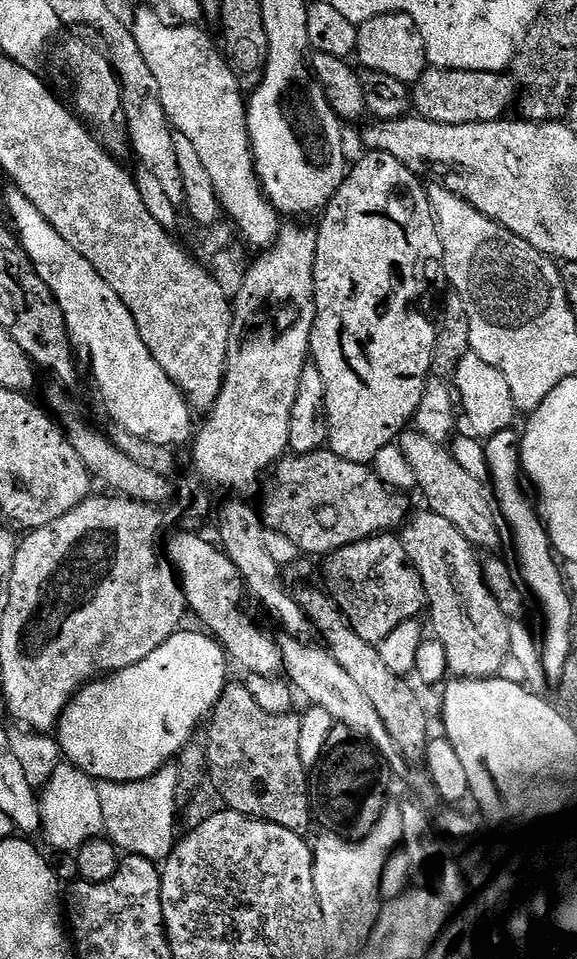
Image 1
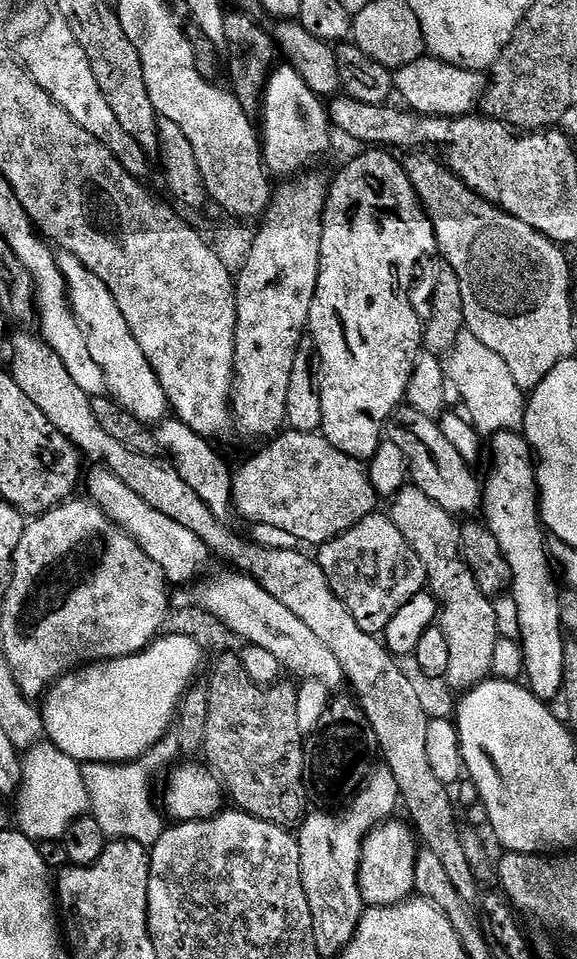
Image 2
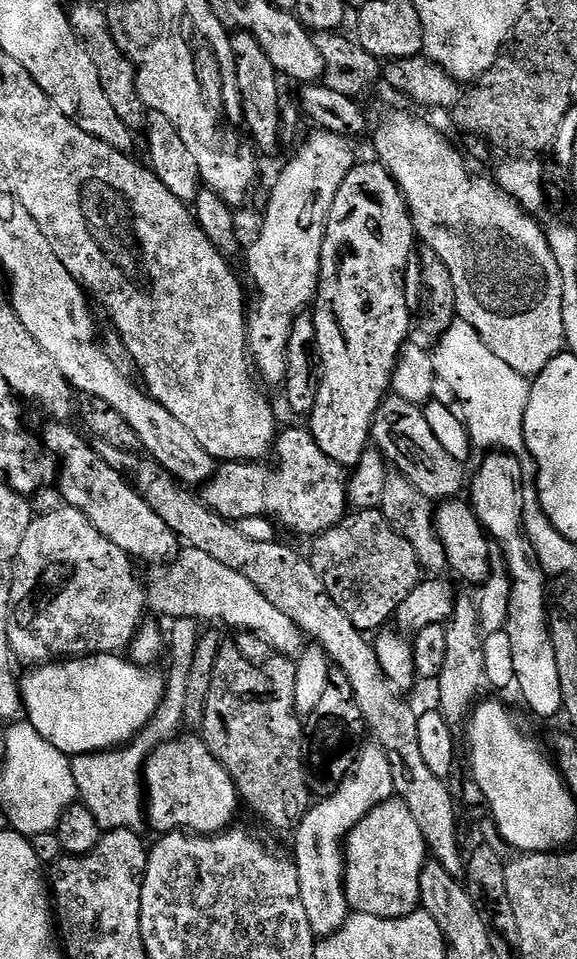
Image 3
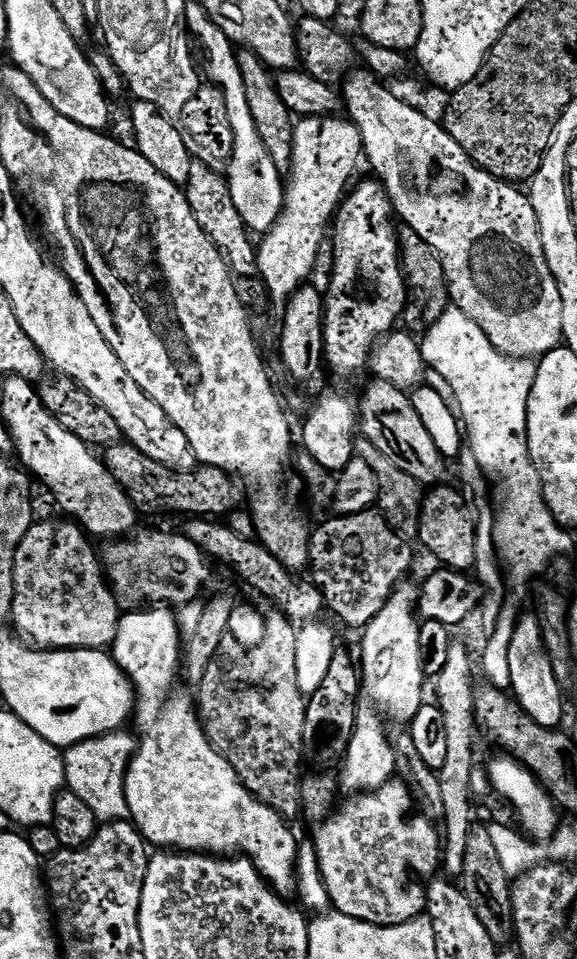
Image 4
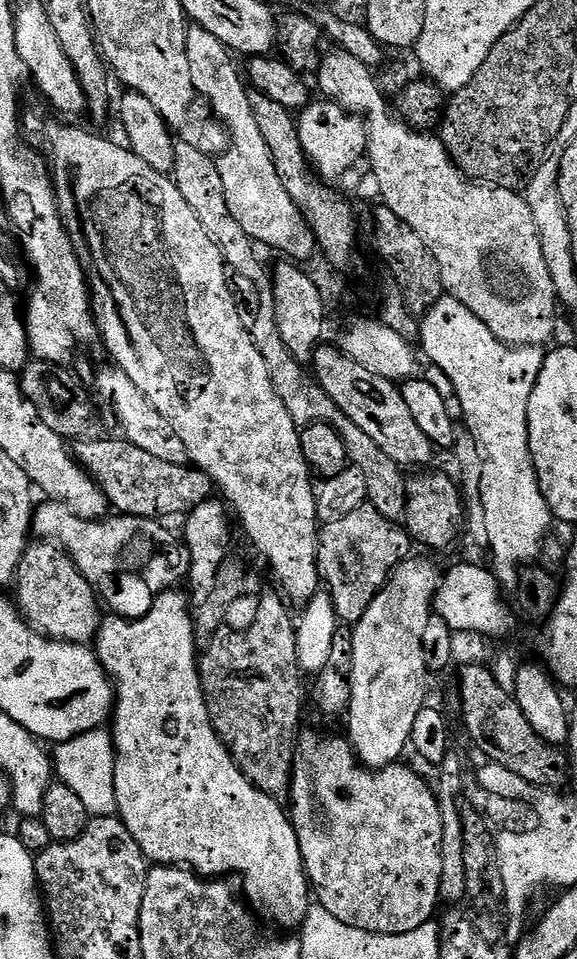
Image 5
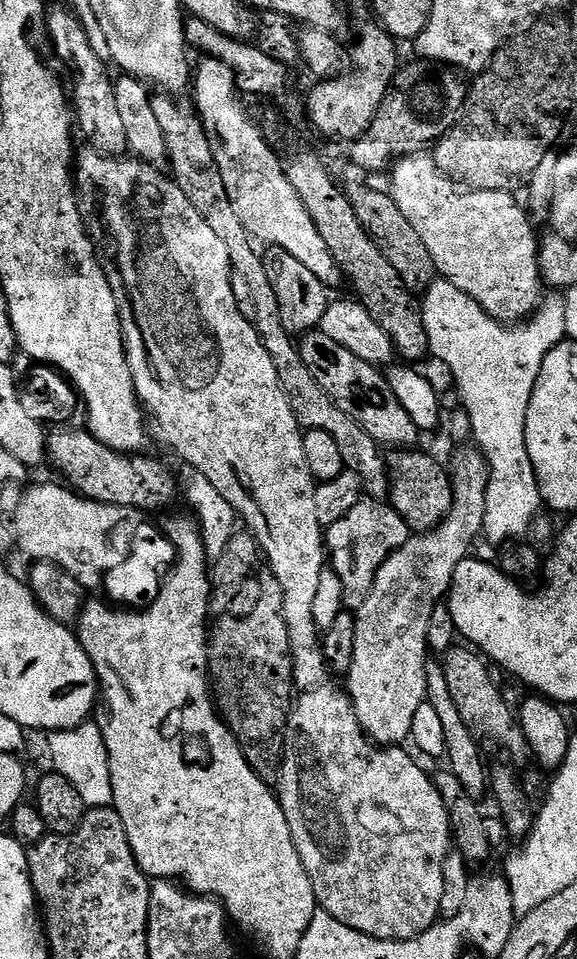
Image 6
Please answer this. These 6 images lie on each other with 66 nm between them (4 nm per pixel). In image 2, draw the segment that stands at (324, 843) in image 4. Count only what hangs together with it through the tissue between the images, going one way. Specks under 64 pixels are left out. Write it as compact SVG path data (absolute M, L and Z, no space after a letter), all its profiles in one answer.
M393 818L376 825L360 845L358 887L368 908L389 908L413 895L416 886L413 867L416 865L418 840L407 823L399 824L398 821Z

